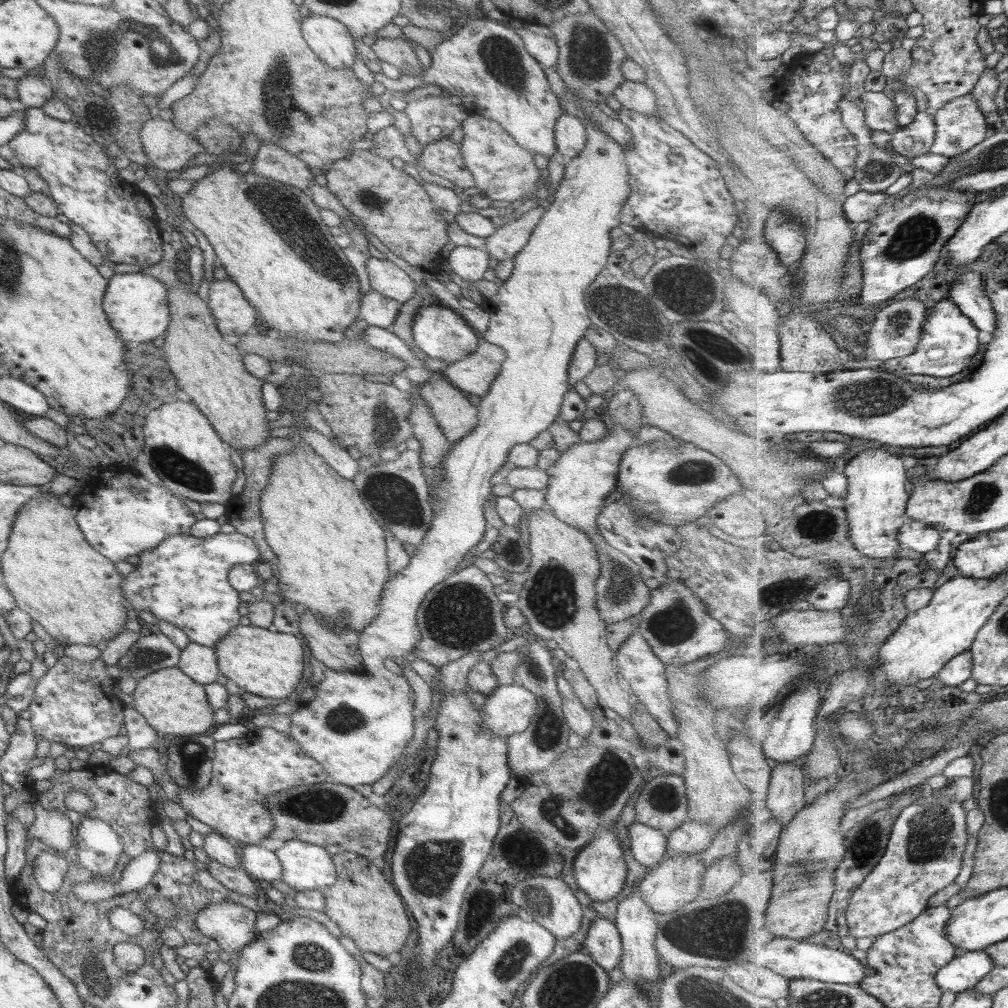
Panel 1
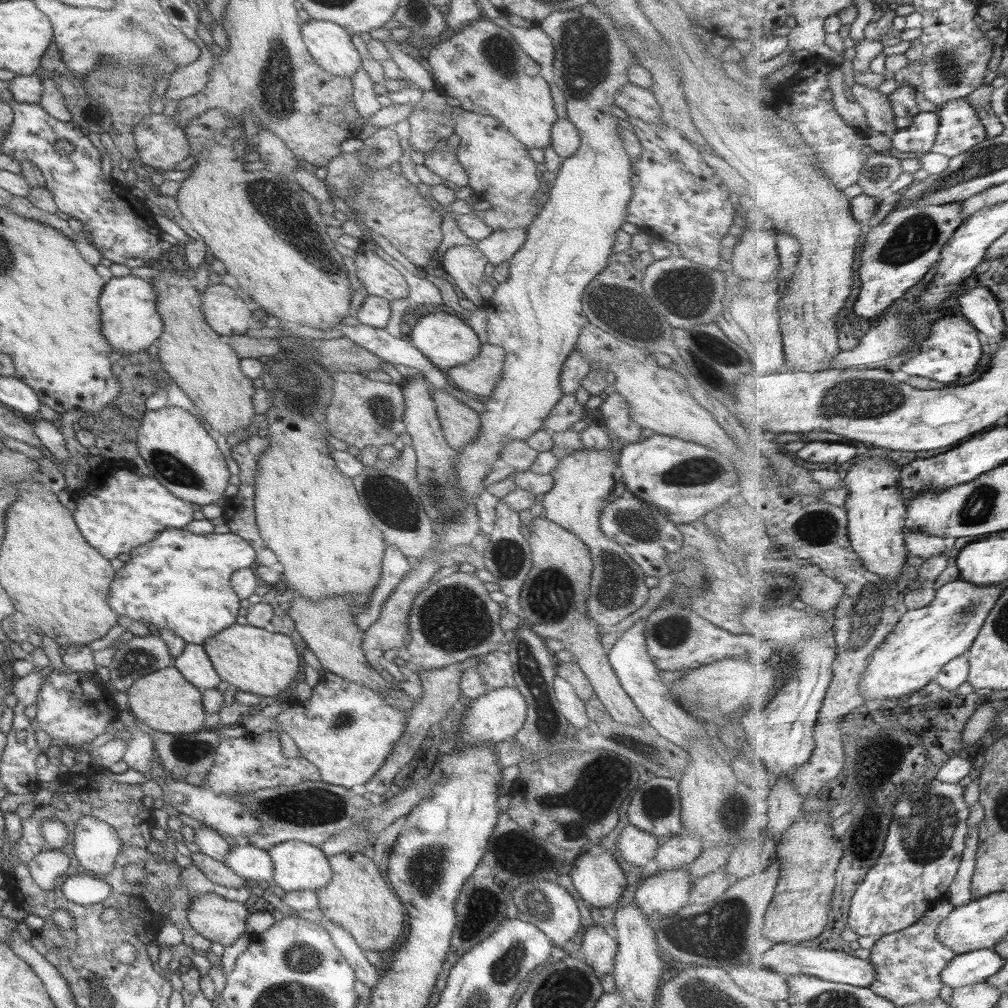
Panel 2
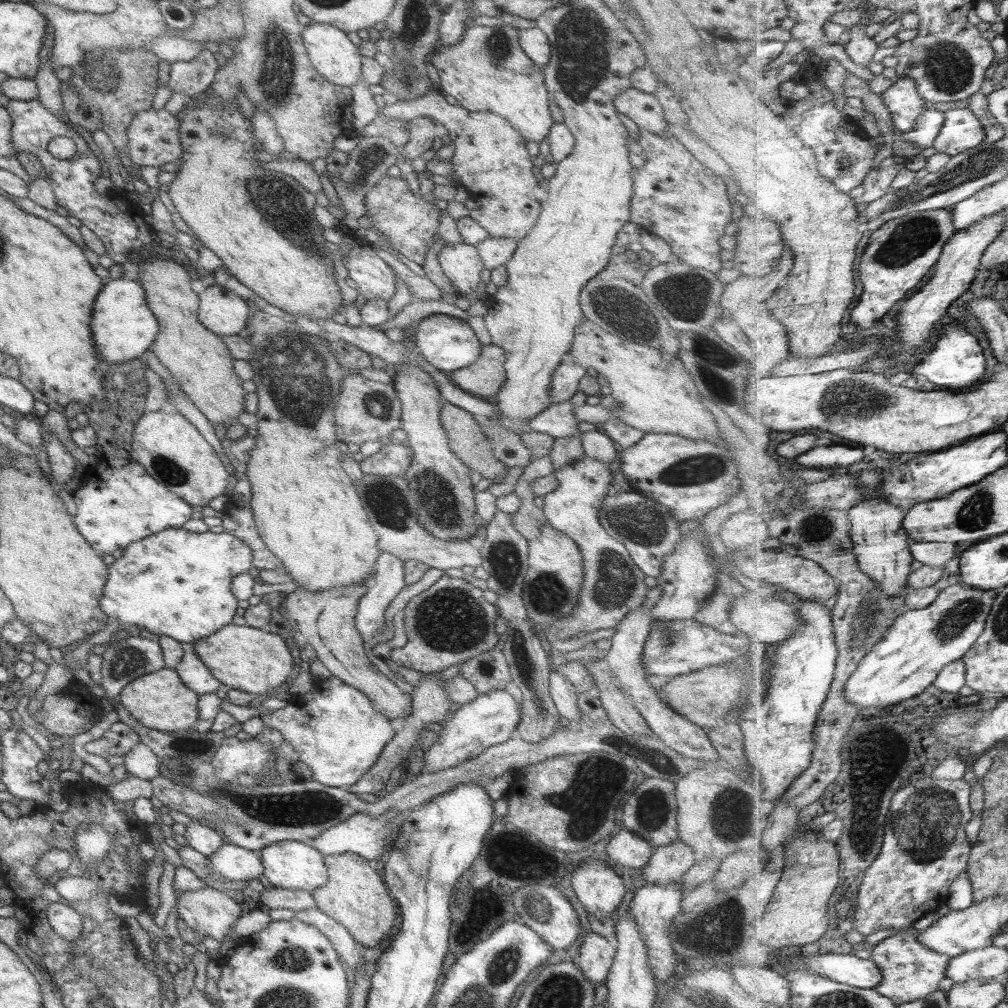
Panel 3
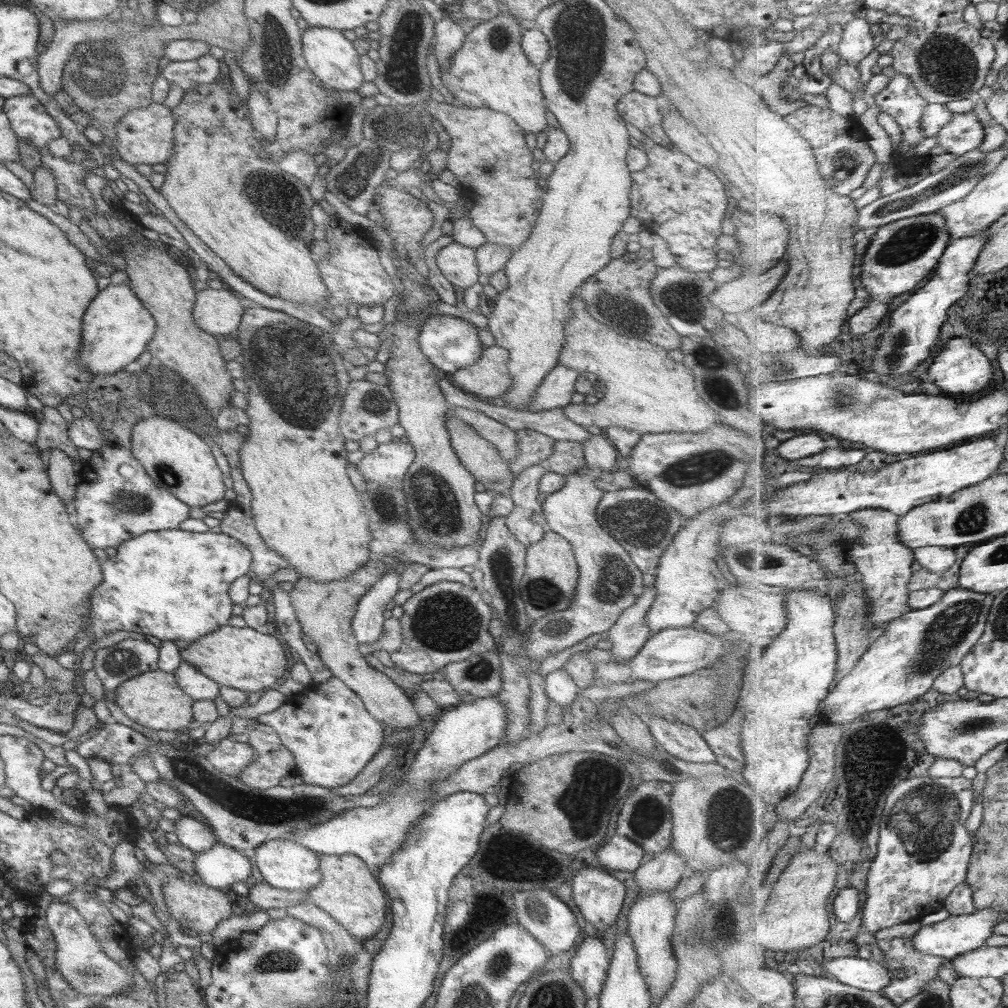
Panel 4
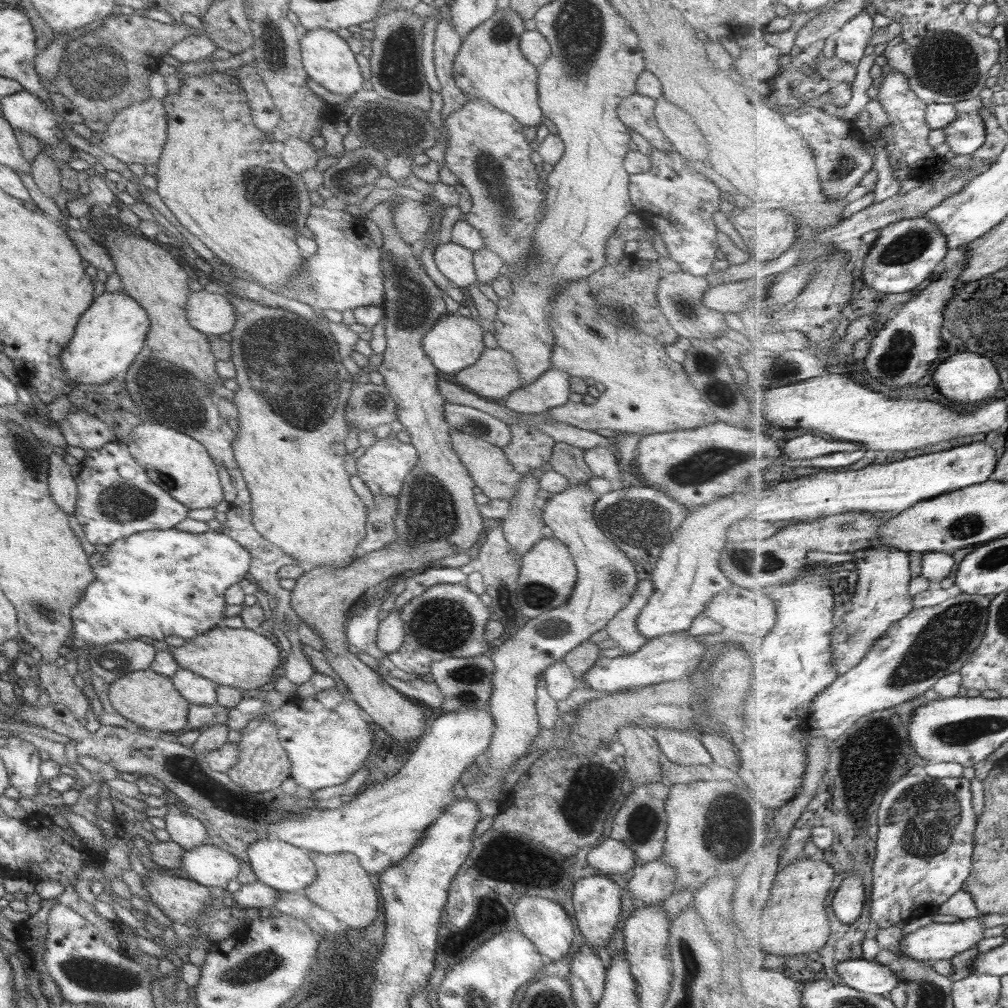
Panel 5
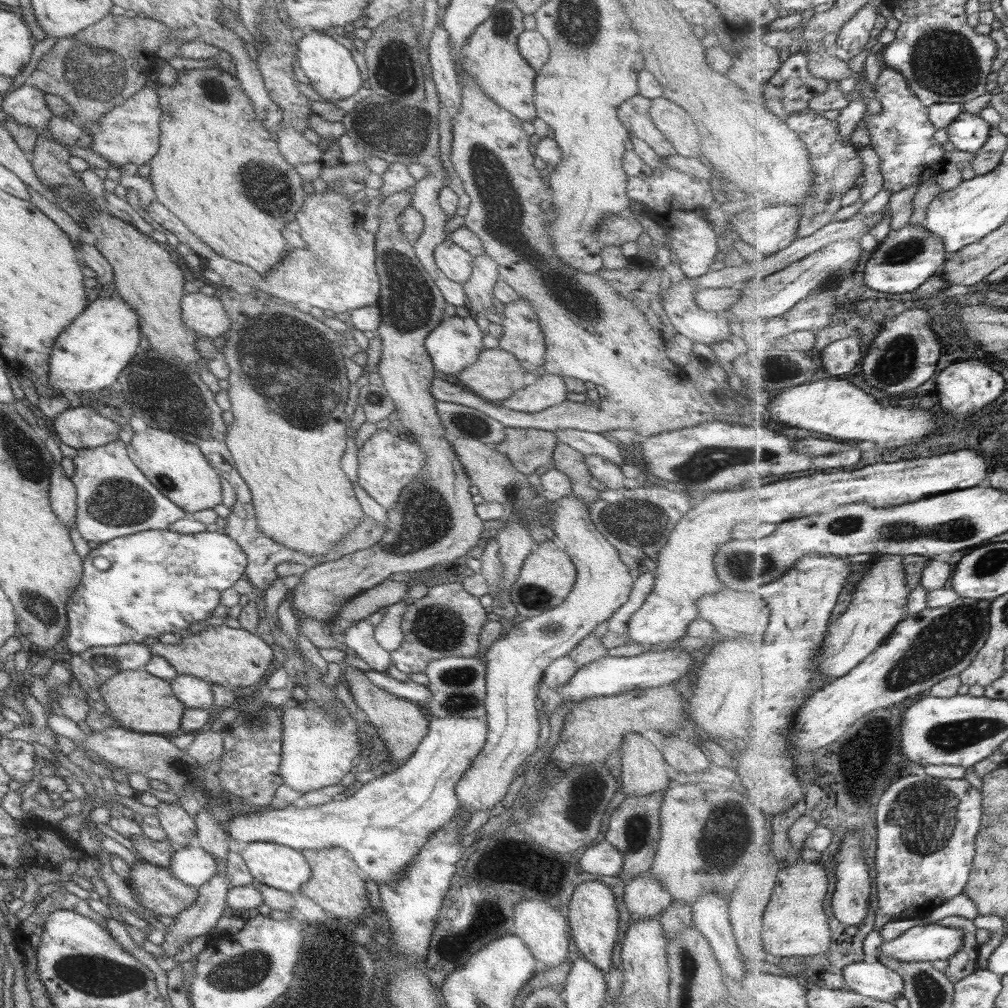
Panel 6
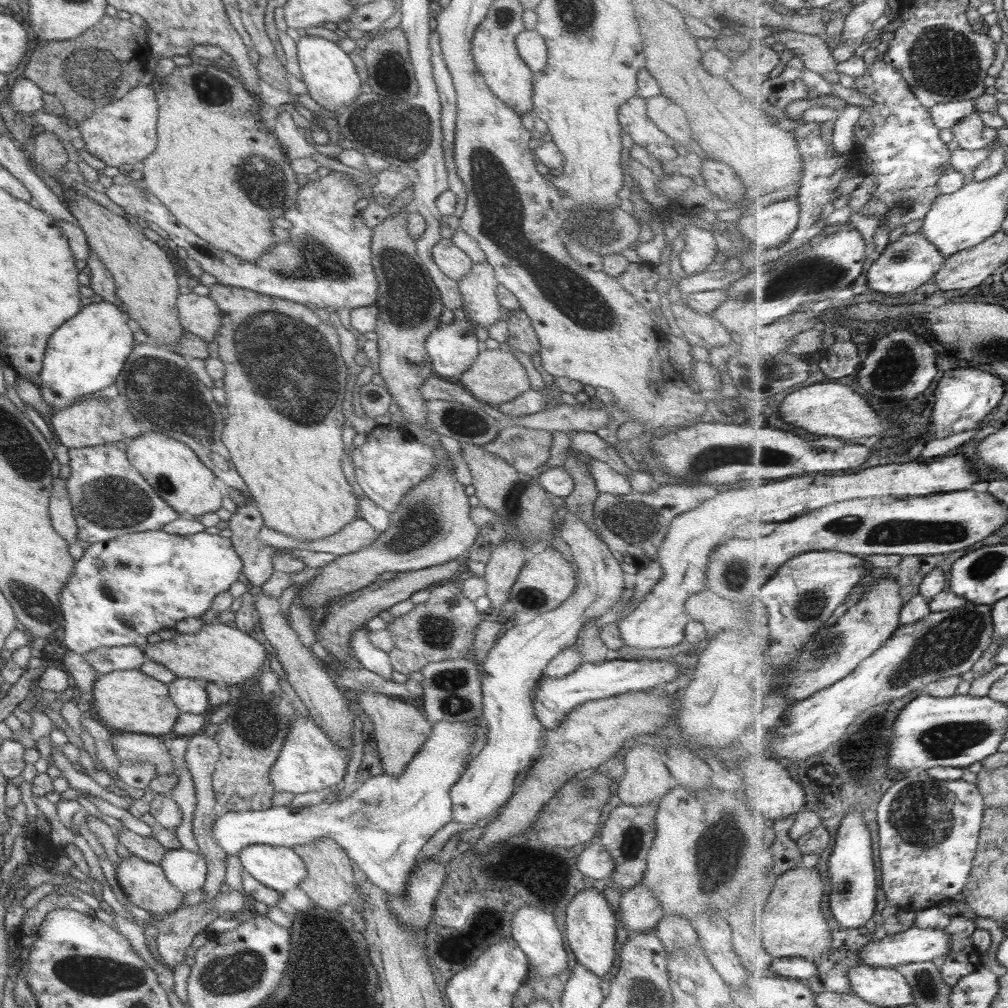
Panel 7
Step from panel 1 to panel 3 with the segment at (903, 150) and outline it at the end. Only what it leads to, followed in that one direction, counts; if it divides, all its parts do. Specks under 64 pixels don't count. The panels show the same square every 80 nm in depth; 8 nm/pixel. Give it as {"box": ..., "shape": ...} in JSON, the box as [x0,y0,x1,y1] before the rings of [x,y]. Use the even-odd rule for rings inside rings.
{"box":[902,109,945,148],"shape":[[[925,109],[916,120],[916,127],[911,132],[902,132],[904,142],[916,144],[918,148],[934,147],[945,122],[945,112]]]}

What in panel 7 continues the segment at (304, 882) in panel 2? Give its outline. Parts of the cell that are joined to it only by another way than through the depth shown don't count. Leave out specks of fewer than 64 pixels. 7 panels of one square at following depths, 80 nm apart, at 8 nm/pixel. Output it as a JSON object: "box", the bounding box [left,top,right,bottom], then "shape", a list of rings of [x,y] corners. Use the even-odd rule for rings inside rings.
{"box":[237,844,305,893],"shape":[[[253,844],[242,847],[237,857],[247,875],[277,893],[296,888],[305,879],[304,865],[291,848]]]}

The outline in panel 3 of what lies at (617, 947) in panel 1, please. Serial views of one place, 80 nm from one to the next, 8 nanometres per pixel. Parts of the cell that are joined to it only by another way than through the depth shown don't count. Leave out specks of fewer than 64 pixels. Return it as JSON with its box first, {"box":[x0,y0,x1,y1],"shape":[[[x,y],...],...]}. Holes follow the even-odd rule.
{"box":[572,933,615,988],"shape":[[[597,933],[585,934],[572,963],[579,968],[583,978],[587,979],[595,988],[606,978],[607,972],[612,966],[615,950],[615,946],[608,944],[603,936],[597,935]]]}

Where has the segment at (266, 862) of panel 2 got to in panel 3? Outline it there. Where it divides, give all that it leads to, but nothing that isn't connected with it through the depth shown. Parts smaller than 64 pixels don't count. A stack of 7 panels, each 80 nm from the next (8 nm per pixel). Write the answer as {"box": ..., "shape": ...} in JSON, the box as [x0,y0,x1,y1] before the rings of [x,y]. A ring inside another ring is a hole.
{"box":[207,842,263,882],"shape":[[[223,842],[215,853],[207,857],[207,868],[215,881],[243,882],[257,880],[263,873],[258,853]]]}

